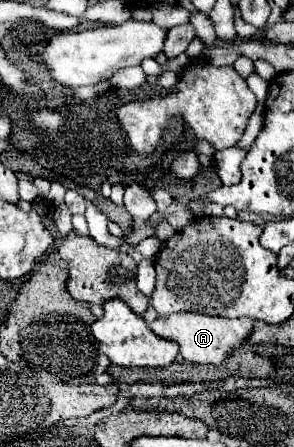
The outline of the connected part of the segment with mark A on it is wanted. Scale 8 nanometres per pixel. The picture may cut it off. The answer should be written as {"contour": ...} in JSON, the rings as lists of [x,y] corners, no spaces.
{"contour":[[[181,312],[171,314],[167,318],[157,318],[151,324],[151,330],[167,340],[173,340],[179,344],[179,352],[185,360],[195,364],[221,364],[225,358],[231,356],[231,352],[245,344],[249,334],[253,332],[253,320],[251,318],[219,318],[219,316],[205,316],[205,314],[193,314],[193,312]]]}

